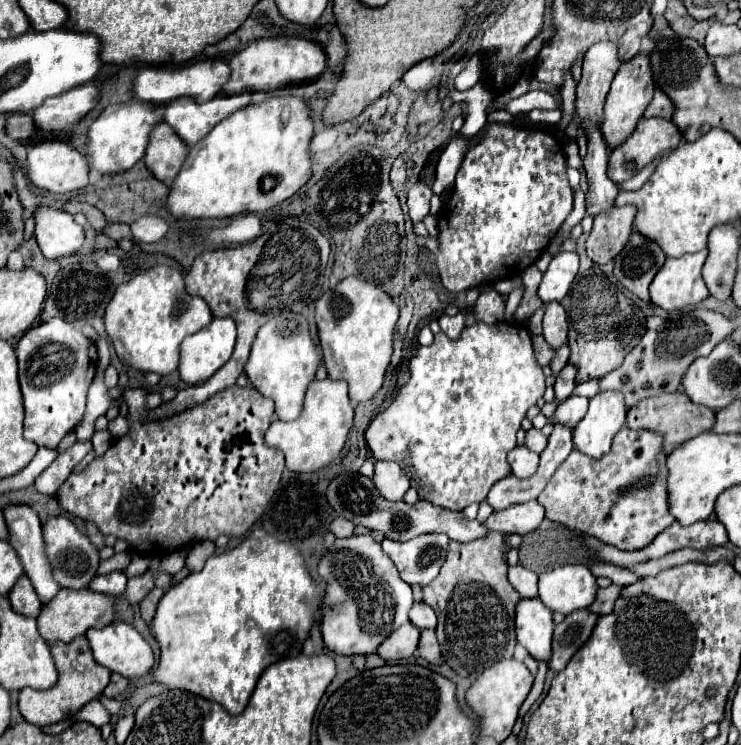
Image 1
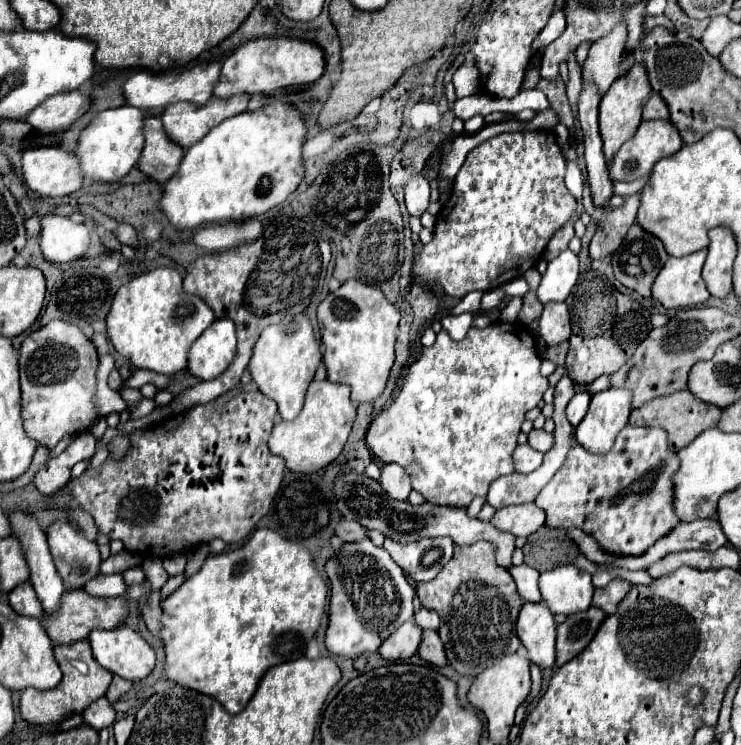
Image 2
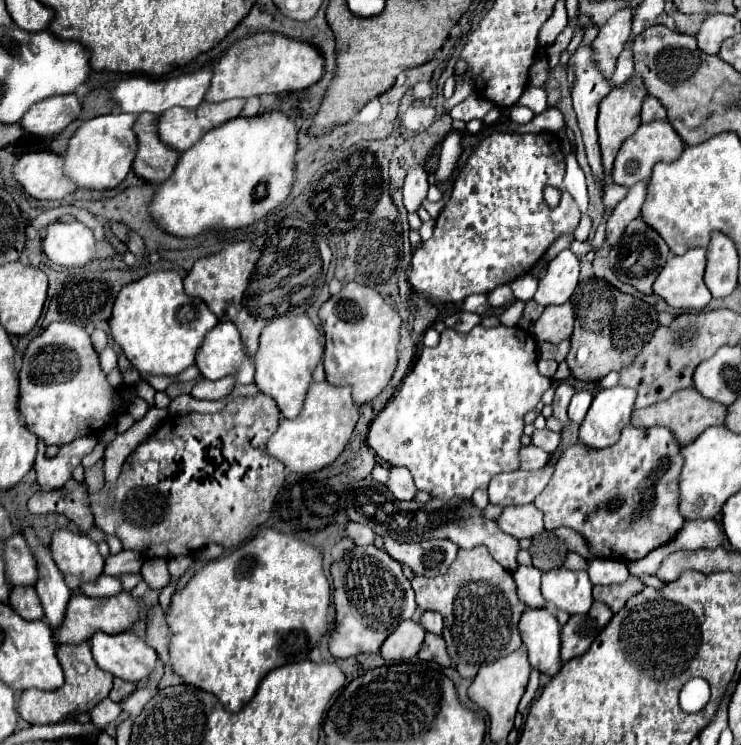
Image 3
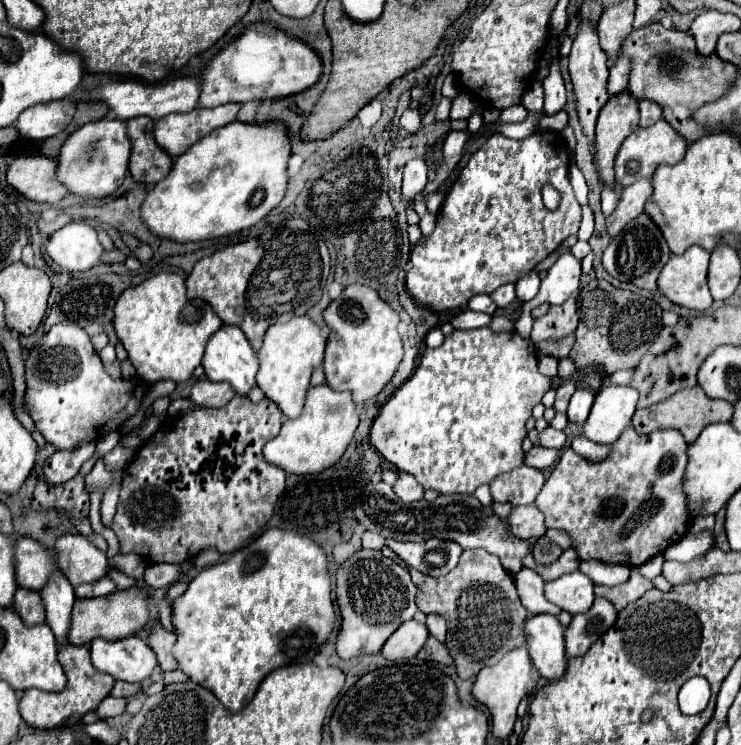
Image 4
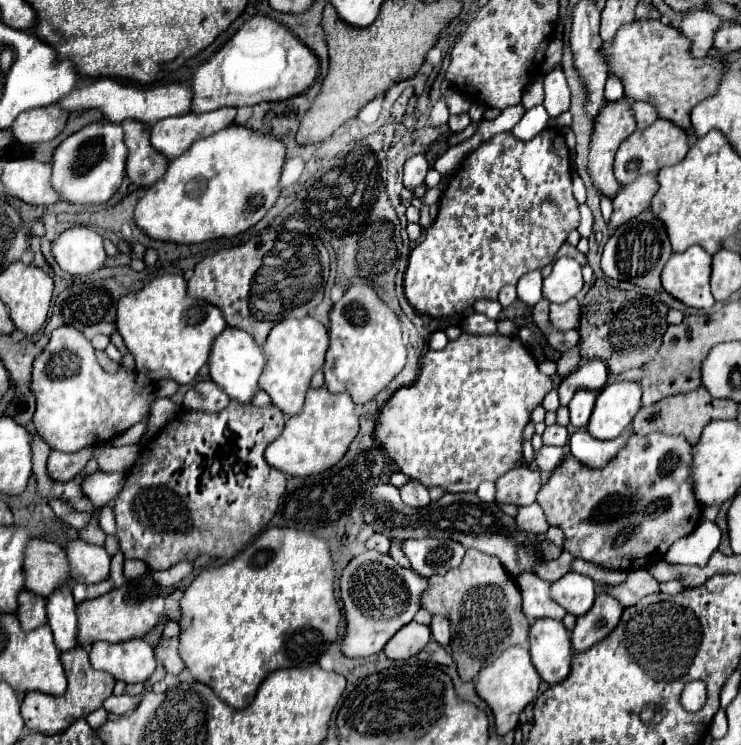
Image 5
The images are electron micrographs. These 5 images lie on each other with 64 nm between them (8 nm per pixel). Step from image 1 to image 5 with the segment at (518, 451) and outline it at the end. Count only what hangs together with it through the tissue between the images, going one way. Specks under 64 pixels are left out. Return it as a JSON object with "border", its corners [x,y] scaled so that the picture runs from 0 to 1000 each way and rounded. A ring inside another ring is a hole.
{"border":[[[731,599],[726,607],[723,607],[723,623],[731,634],[740,634],[745,636],[756,623],[758,617],[764,615],[767,604],[764,601],[750,601],[750,599]]]}

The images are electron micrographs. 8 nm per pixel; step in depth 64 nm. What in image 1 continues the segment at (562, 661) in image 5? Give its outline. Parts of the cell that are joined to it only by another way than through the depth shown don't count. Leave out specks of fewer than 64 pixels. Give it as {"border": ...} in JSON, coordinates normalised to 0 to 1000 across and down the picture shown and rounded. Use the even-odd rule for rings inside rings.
{"border":[[[702,805],[696,813],[696,854],[699,862],[726,889],[740,889],[745,881],[745,821],[723,805]]]}

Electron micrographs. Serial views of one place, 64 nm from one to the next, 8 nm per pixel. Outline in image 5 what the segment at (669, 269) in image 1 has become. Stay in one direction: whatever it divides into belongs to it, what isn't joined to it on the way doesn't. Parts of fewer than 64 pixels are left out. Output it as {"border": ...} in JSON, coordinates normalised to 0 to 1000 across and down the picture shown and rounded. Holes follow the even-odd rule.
{"border":[[[931,330],[926,338],[907,341],[893,365],[893,387],[926,411],[961,413],[958,362],[961,344],[947,330]]]}

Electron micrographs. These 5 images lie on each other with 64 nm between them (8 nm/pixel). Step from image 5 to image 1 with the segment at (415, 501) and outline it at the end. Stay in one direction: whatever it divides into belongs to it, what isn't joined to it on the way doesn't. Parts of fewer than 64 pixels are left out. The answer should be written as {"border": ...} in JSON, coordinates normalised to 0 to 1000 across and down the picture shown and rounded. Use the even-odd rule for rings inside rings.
{"border":[[[510,617],[505,628],[507,628],[505,650],[510,660],[521,671],[543,671],[553,655],[553,644],[545,636],[545,631],[534,620],[516,620],[516,617]]]}

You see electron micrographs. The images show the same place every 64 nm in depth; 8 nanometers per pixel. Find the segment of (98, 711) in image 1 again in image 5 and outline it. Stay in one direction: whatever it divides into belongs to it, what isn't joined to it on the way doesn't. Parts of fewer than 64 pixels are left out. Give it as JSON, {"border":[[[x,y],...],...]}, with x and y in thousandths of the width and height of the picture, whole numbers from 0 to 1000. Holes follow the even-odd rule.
{"border":[[[173,932],[148,934],[146,940],[140,940],[140,950],[143,950],[146,956],[151,956],[151,958],[178,956],[186,945],[189,945],[189,934],[173,934]]]}

